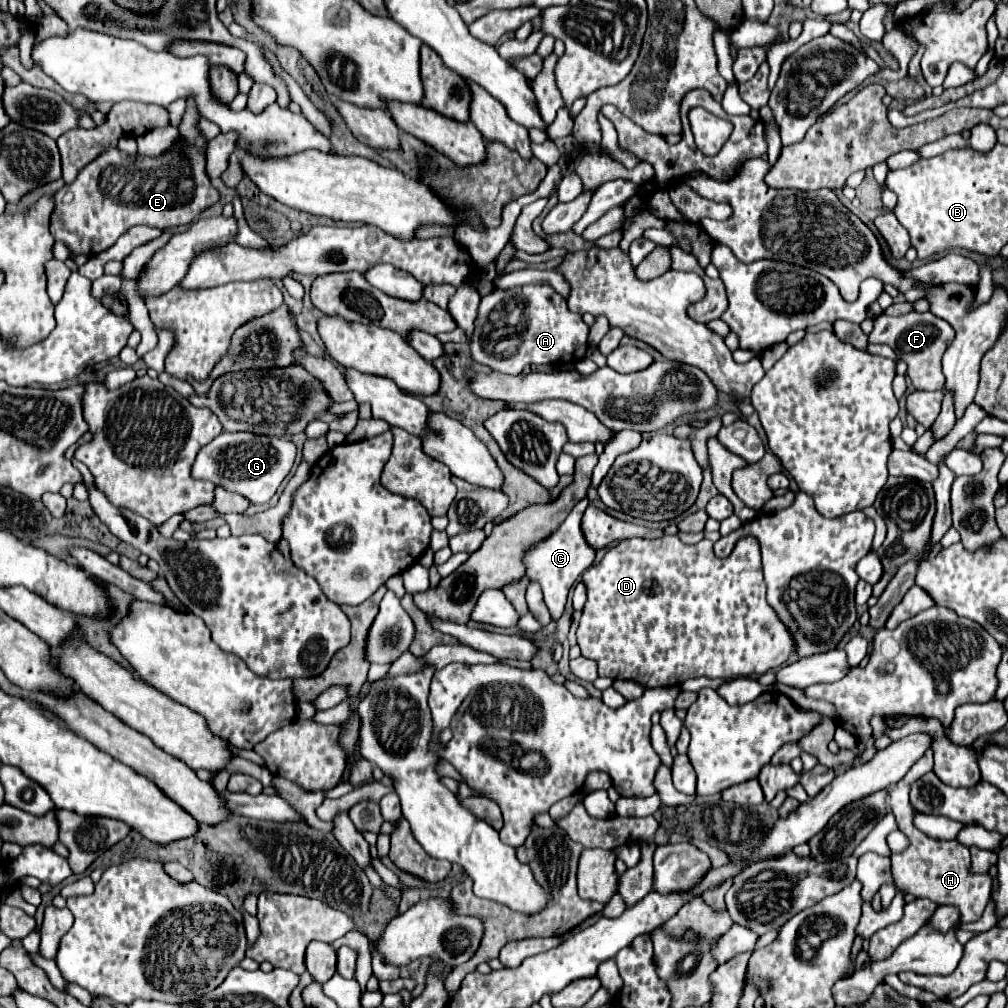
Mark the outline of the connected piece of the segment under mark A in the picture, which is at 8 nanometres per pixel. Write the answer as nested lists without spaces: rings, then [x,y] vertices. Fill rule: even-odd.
[[[519,286],[511,290],[493,290],[481,300],[471,356],[475,362],[503,374],[521,374],[531,364],[573,362],[585,356],[589,326],[579,314],[567,310],[565,298],[551,286]]]

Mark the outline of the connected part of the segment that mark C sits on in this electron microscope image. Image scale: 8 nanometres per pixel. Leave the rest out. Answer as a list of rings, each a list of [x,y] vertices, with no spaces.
[[[585,496],[569,512],[567,520],[555,532],[551,532],[551,536],[543,538],[535,546],[531,544],[531,548],[527,548],[523,552],[523,564],[525,564],[527,576],[529,576],[531,582],[539,582],[539,586],[543,590],[543,600],[545,600],[553,620],[561,618],[561,614],[565,610],[565,604],[567,604],[569,590],[573,588],[579,574],[583,574],[595,560],[595,550],[587,544],[587,540],[583,536],[583,530],[581,530],[581,518],[583,518],[583,512],[585,512],[587,504],[589,504],[589,500]]]

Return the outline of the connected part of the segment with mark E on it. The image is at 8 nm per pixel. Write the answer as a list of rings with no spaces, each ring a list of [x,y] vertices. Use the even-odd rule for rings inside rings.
[[[187,102],[185,116],[179,124],[181,142],[175,150],[157,158],[127,156],[109,148],[97,160],[87,164],[77,180],[55,194],[55,212],[51,212],[51,236],[69,248],[69,258],[99,254],[135,224],[157,226],[161,230],[191,224],[203,210],[219,200],[205,172],[207,142],[195,128],[199,114],[193,102]]]

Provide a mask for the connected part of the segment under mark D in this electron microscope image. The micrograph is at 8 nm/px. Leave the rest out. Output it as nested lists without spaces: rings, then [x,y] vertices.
[[[661,536],[661,538],[629,538],[621,540],[617,546],[609,548],[601,562],[593,564],[585,574],[583,582],[587,586],[587,602],[579,620],[577,628],[577,642],[581,648],[581,654],[585,658],[597,660],[599,676],[607,676],[611,680],[633,680],[641,684],[643,688],[657,688],[657,686],[679,686],[687,678],[697,676],[709,676],[709,678],[739,678],[739,676],[759,676],[765,674],[771,668],[783,666],[789,656],[793,654],[793,640],[789,630],[779,622],[773,608],[765,600],[765,582],[761,572],[761,554],[759,554],[759,542],[751,536],[741,538],[733,552],[727,558],[717,558],[713,554],[713,542],[703,538],[699,544],[687,546],[677,536]]]

